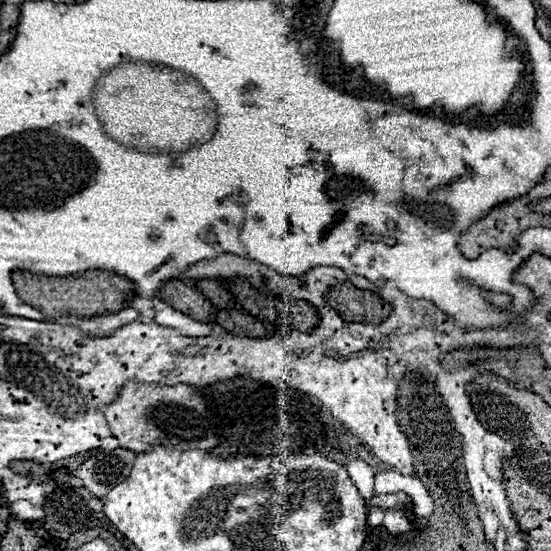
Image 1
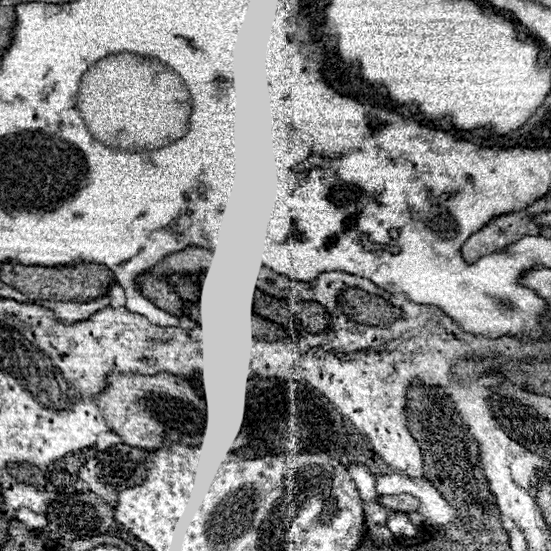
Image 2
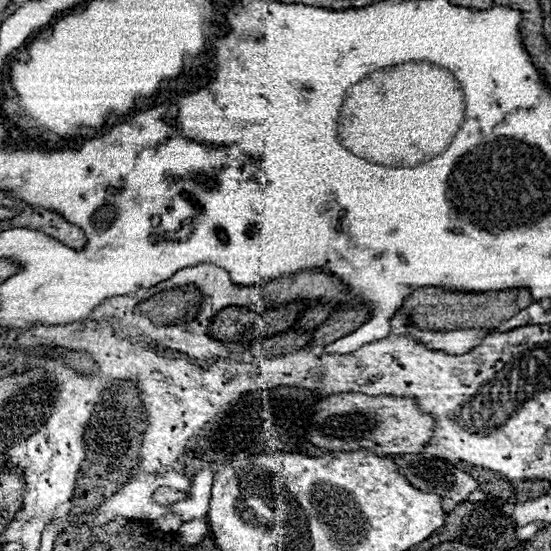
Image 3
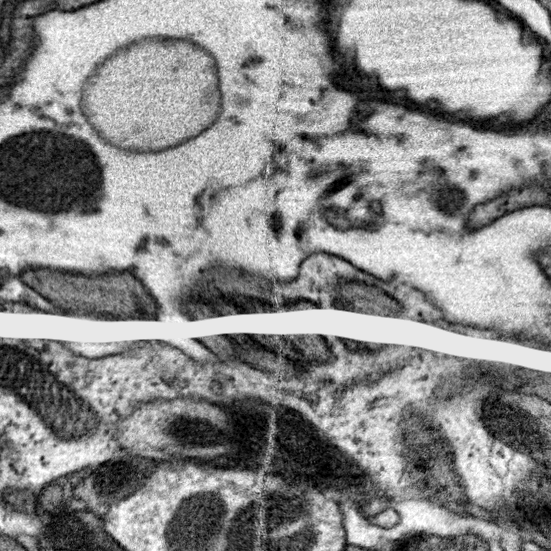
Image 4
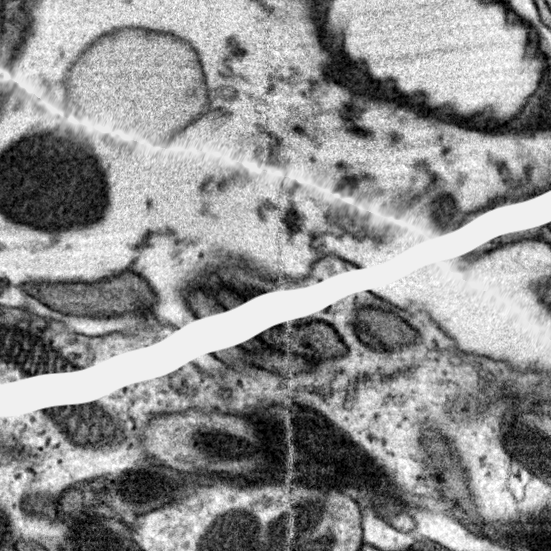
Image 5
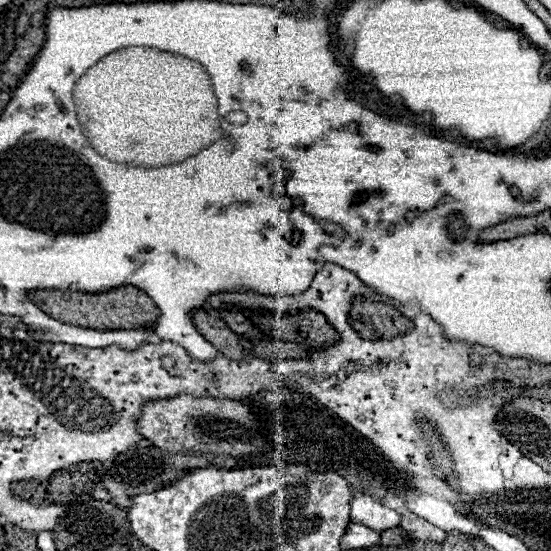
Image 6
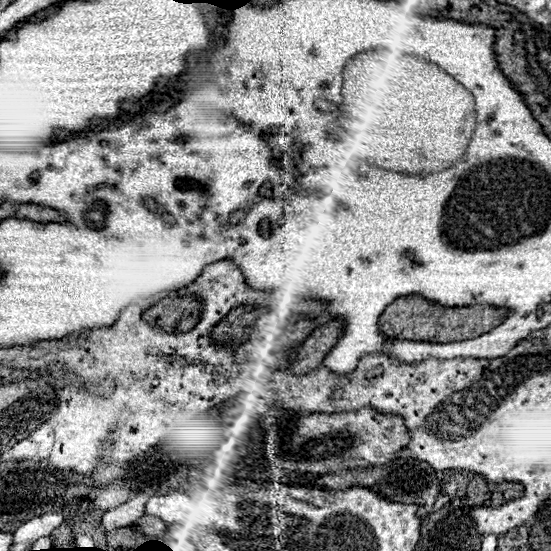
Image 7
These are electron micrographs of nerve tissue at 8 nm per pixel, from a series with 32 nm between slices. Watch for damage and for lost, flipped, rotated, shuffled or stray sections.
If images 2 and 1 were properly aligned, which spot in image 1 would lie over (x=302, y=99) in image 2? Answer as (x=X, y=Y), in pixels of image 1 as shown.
(x=303, y=100)

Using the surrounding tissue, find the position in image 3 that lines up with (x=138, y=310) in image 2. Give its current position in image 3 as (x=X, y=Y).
(x=372, y=337)

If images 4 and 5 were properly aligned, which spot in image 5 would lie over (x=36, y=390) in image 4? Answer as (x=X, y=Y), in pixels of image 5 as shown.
(x=40, y=365)

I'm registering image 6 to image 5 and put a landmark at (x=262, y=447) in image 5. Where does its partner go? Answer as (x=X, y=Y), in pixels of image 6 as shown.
(x=251, y=428)

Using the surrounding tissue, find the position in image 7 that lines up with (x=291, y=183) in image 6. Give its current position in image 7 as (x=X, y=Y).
(x=273, y=170)

